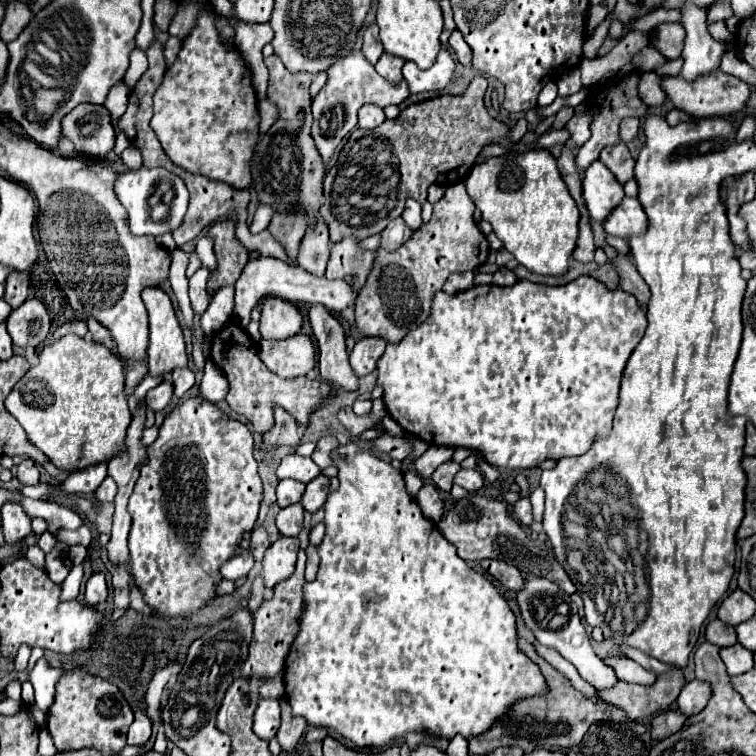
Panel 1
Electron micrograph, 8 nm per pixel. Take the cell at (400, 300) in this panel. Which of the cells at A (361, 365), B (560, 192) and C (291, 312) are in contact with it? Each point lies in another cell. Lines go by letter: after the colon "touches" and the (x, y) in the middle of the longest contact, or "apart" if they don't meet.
A: touches (376, 336)
B: touches (469, 194)
C: apart

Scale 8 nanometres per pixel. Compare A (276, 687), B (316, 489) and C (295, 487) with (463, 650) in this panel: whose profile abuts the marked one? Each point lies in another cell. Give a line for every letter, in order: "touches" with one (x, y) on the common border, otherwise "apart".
A: touches (283, 683)
B: touches (326, 499)
C: apart

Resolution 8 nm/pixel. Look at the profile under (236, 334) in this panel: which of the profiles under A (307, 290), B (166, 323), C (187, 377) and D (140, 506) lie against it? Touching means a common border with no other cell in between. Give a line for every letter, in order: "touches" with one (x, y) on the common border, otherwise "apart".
A: touches (238, 323)
B: apart
C: apart
D: touches (248, 424)

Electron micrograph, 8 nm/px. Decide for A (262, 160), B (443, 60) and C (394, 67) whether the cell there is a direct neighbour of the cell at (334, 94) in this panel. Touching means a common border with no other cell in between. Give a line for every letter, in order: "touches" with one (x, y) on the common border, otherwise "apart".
A: touches (311, 134)
B: touches (407, 85)
C: touches (385, 78)

